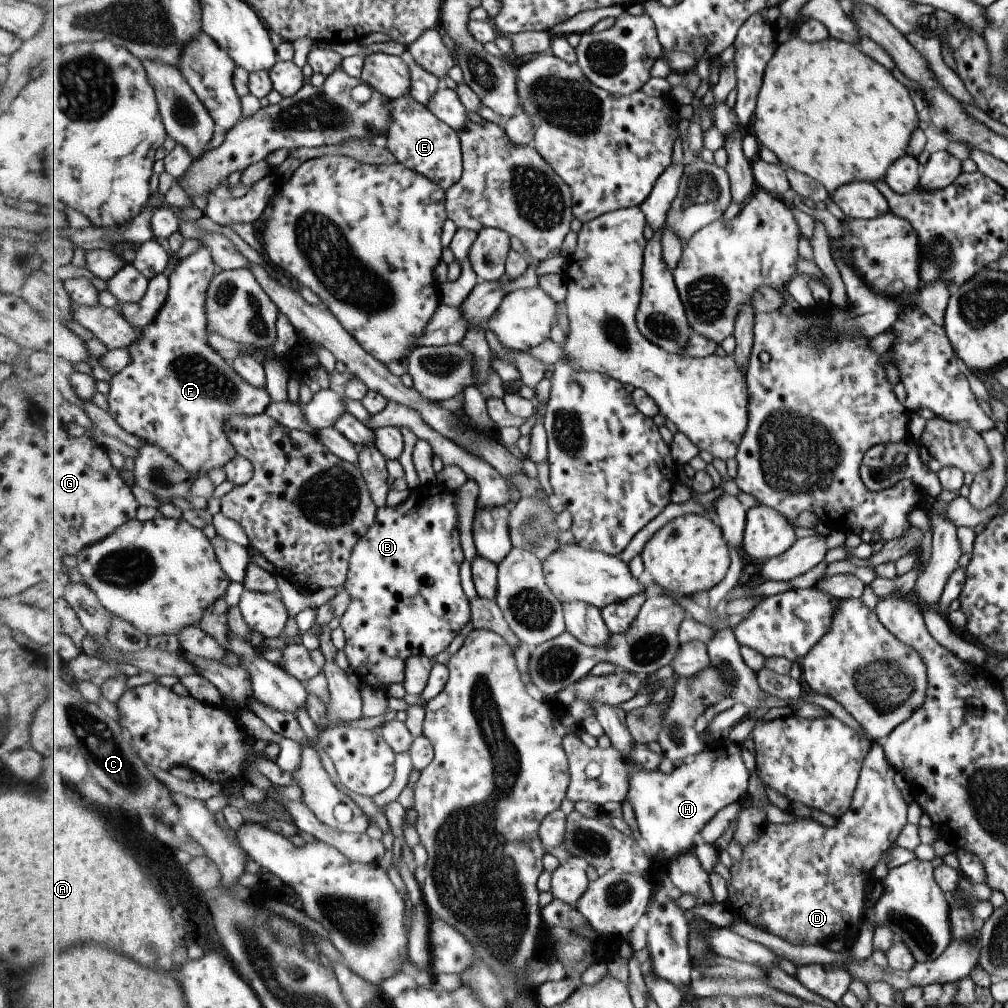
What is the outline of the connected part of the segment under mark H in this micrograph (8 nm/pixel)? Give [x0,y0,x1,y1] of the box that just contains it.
[626,750,751,863]

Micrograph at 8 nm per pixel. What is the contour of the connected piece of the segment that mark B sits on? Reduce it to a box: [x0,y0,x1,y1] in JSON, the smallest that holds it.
[340,483,472,689]

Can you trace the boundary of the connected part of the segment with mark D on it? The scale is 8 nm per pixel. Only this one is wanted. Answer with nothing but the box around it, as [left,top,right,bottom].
[728,742,908,946]

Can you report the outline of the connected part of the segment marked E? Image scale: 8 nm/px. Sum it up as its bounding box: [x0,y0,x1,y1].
[387,96,464,191]

